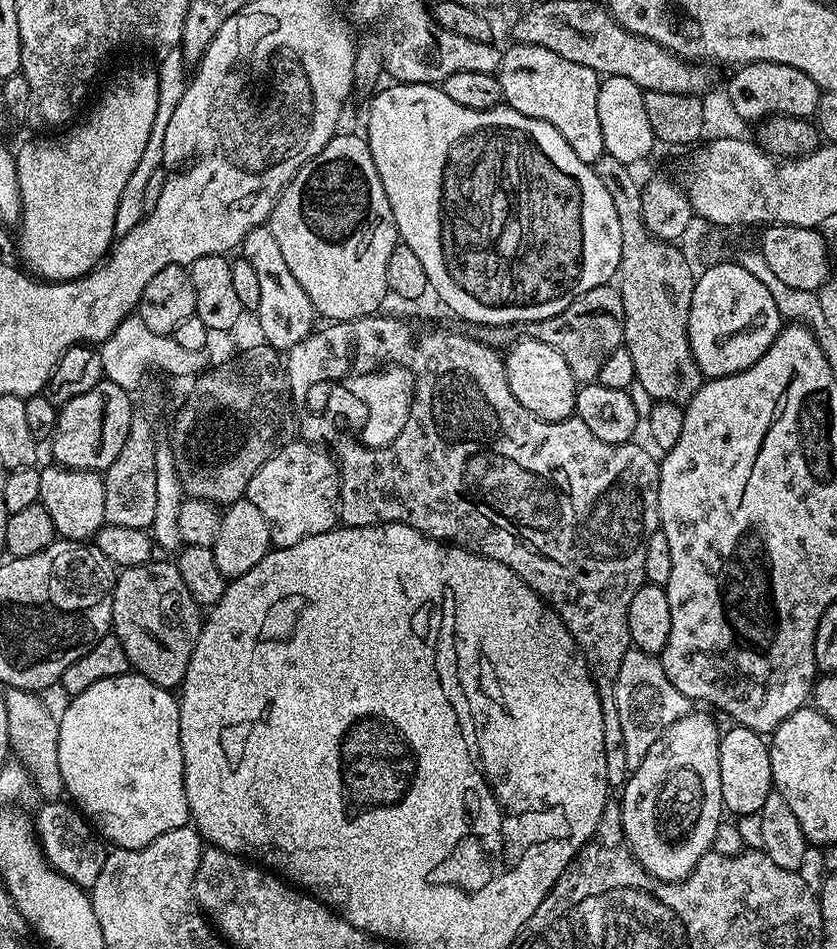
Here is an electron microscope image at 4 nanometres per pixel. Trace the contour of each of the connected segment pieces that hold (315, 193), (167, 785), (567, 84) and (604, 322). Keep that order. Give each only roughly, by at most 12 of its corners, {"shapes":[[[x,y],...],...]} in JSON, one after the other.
{"shapes":[[[333,136],[266,226],[325,321],[389,299],[394,210]],[[102,678],[59,720],[64,792],[109,845],[189,823],[180,706]],[[519,42],[503,103],[550,122],[582,162],[605,155],[600,73]],[[607,283],[562,314],[523,325],[578,382],[624,342],[620,289]]]}

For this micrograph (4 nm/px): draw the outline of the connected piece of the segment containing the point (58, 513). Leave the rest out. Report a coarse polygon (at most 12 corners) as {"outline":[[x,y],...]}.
{"outline":[[40,468],[57,537],[91,541],[105,525],[99,471]]}

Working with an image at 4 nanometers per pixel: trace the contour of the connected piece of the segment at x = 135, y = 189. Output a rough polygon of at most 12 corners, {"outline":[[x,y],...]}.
{"outline":[[180,50],[155,69],[158,114],[118,198],[116,236],[146,215],[146,182],[164,163],[164,135],[189,77]]}

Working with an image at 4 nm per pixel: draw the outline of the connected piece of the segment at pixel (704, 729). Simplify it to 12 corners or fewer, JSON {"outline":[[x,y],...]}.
{"outline":[[688,711],[619,797],[624,841],[684,880],[726,809],[722,728]]}

